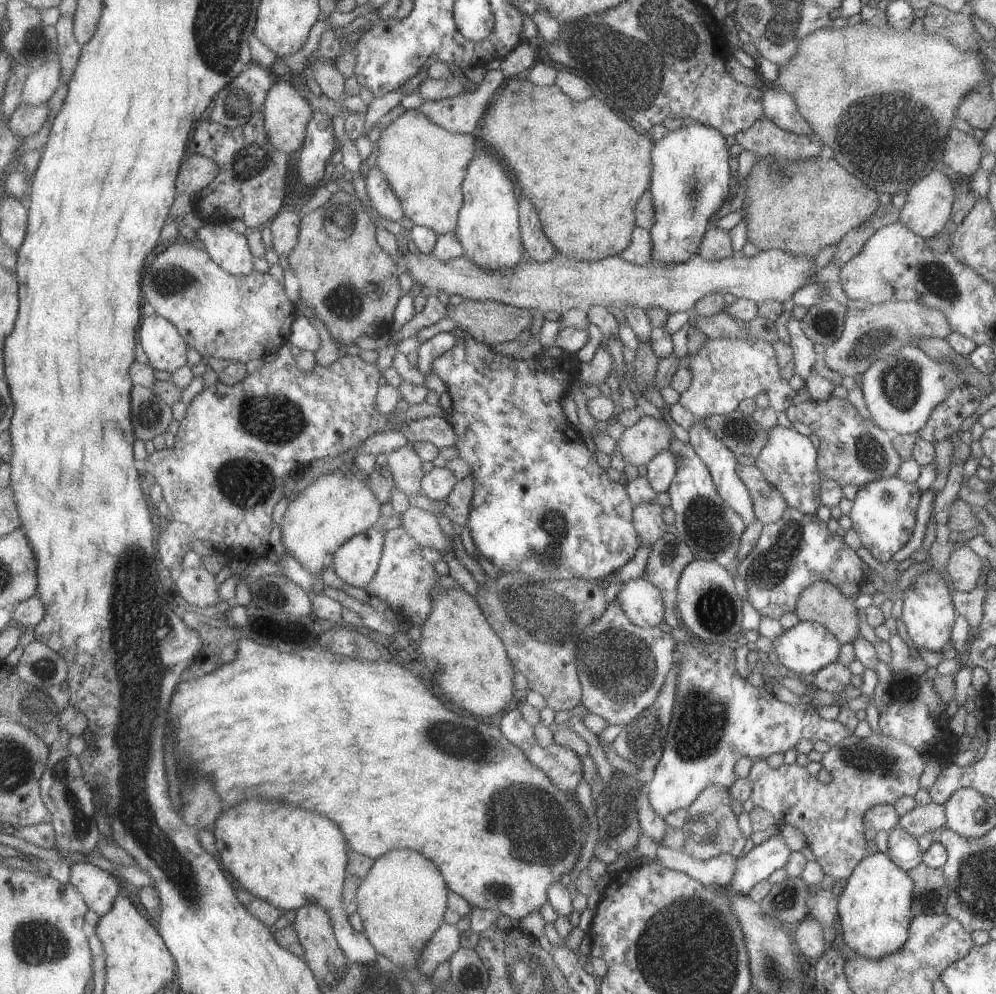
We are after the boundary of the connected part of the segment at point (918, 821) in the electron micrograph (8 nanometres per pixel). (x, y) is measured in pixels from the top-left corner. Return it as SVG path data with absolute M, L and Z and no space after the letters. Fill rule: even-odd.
M930 802L923 806L915 805L903 813L898 818L897 826L917 838L928 832L937 834L945 827L945 821L944 805Z

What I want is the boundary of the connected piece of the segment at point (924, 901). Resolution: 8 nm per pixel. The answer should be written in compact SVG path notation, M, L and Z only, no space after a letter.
M919 863L906 873L913 883L910 900L912 917L943 913L948 888L941 869L929 868L925 863Z

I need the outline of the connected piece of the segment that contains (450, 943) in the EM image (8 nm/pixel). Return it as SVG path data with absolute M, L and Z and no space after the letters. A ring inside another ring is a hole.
M443 923L441 928L433 935L433 938L427 943L423 956L420 958L417 966L418 972L431 977L439 964L445 960L449 961L451 956L461 948L461 930L451 923Z

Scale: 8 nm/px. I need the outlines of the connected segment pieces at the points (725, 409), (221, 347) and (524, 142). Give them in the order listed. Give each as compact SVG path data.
M745 330L731 337L707 338L699 345L698 351L687 354L685 358L691 380L689 386L679 393L678 403L696 418L726 415L737 409L743 399L753 399L758 394L766 394L768 406L779 413L791 405L795 396L795 391L779 374L773 345L747 335Z
M177 238L177 241L169 247L164 246L157 251L157 260L149 266L149 270L145 272L145 280L143 280L143 292L145 292L145 298L155 309L155 314L168 318L173 324L177 325L177 328L186 340L186 343L191 349L195 349L204 357L218 358L223 360L234 360L239 362L251 362L251 360L259 360L259 358L265 358L266 356L273 355L277 351L281 350L284 344L290 342L290 336L294 322L297 320L296 306L293 306L293 302L289 300L287 292L285 292L285 286L279 284L273 276L269 273L261 274L254 270L251 274L245 275L234 275L227 272L216 260L209 254L201 241L198 243L187 242L184 239Z
M521 75L510 78L506 87L501 91L499 96L491 102L488 106L488 111L483 117L483 123L478 131L478 137L481 145L487 147L493 146L497 153L501 150L501 154L505 156L505 162L507 162L508 170L515 180L519 194L526 195L531 204L535 207L535 210L540 216L543 223L544 231L546 235L551 239L551 242L560 250L565 256L579 259L580 261L600 261L607 257L618 255L621 251L630 246L630 234L634 230L635 222L635 202L639 200L639 196L643 194L643 190L647 190L647 182L649 182L649 172L653 170L653 165L650 160L651 142L639 134L633 132L633 128L619 120L613 112L611 107L605 106L603 102L599 102L597 98L589 98L585 102L575 102L571 100L566 92L555 83L554 85L541 86L535 84L527 75Z

